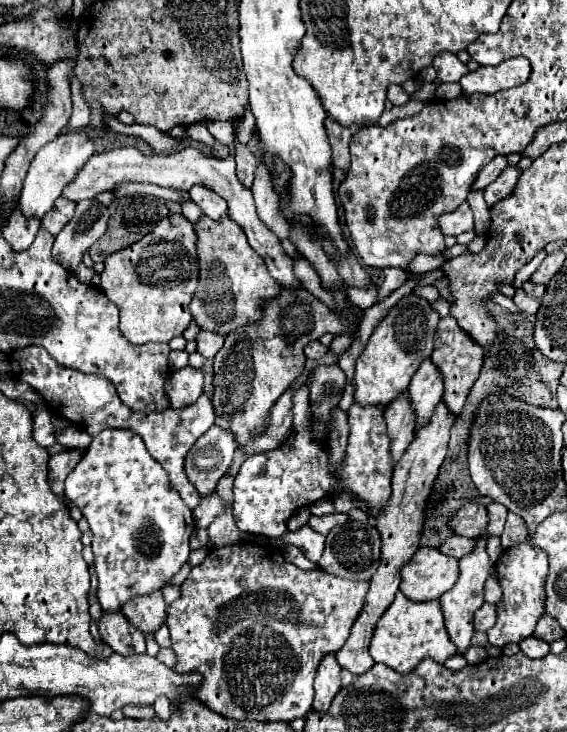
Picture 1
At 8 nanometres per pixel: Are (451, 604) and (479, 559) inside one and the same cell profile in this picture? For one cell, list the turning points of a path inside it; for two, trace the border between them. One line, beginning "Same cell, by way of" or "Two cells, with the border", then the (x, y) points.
Same cell, by way of (458, 608), (466, 582)

